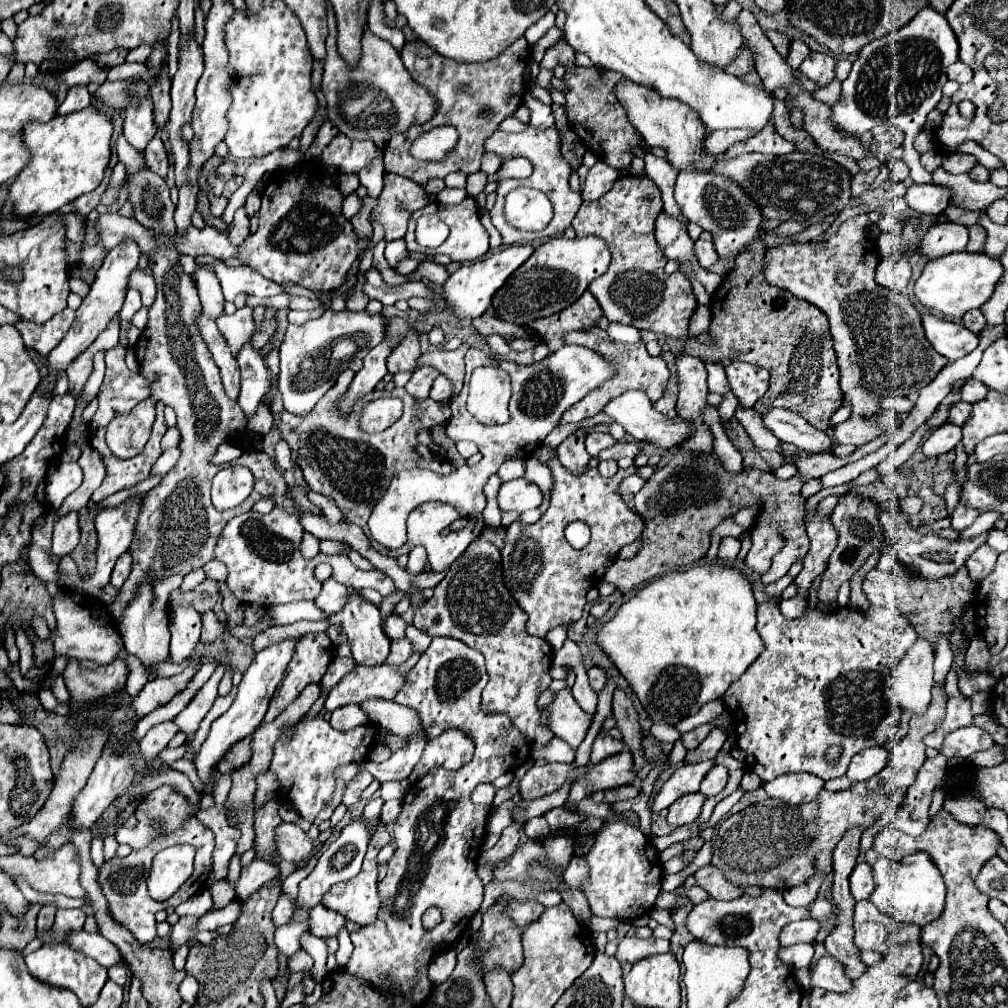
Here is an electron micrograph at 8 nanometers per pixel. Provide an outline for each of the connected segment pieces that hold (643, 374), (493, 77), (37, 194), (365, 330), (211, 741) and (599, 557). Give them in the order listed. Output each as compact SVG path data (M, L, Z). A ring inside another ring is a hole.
M596 326L587 330L574 331L567 334L567 336L565 336L565 342L567 342L567 344L585 346L595 352L599 352L599 354L603 354L609 362L613 362L613 364L617 366L617 374L613 374L613 378L609 378L601 388L591 390L581 402L577 402L575 406L571 406L571 408L563 414L563 418L561 418L559 424L569 424L569 422L579 424L581 420L595 416L597 412L603 410L603 406L605 406L609 400L613 400L615 396L623 394L625 390L643 390L643 392L649 396L649 400L653 400L653 402L663 396L665 386L667 386L667 380L669 380L667 364L665 364L665 360L663 360L661 356L657 356L657 358L649 356L643 342L635 342L635 344L615 344L615 342L610 340L605 330Z
M519 38L509 46L499 58L489 60L489 62L479 62L479 64L459 64L453 62L445 56L435 54L427 44L421 40L407 42L403 50L399 52L405 68L409 74L415 78L415 82L423 84L437 100L439 100L439 110L433 120L429 120L423 126L411 126L403 134L393 134L389 144L385 146L385 170L413 178L417 174L419 184L427 184L429 178L445 178L451 172L463 172L463 174L473 174L479 172L481 168L481 158L485 154L485 138L493 134L499 124L517 112L517 108L523 104L523 94L527 92L525 84L525 68L529 62L529 44L525 38ZM459 86L465 86L463 92L457 92ZM437 126L455 126L459 132L459 142L455 150L445 158L445 162L417 162L415 158L409 156L409 148L415 138L425 134L431 128Z
M87 106L85 110L67 116L55 116L45 124L29 122L23 128L23 142L29 150L31 162L25 164L11 184L1 210L3 216L53 214L75 198L93 192L101 184L109 164L111 132L111 120L95 106Z
M325 310L319 320L309 320L303 326L289 324L285 332L285 340L281 346L281 378L279 392L283 396L285 410L293 414L309 414L319 398L335 384L337 376L349 366L351 358L363 358L373 346L385 340L387 316L385 314L369 314L367 310L349 312L349 310ZM341 340L353 340L355 352L347 356L339 356L335 352Z
M285 640L285 642L279 642L279 644L273 644L261 652L257 652L253 664L249 666L249 670L243 674L243 680L239 684L239 690L237 690L237 698L235 702L231 704L231 708L221 714L213 724L211 724L211 732L207 736L207 740L203 742L201 750L197 752L197 756L193 758L193 766L197 770L197 778L201 782L201 788L197 790L199 796L211 788L213 784L213 774L215 774L215 766L217 762L221 760L221 754L225 754L225 750L229 750L229 746L233 746L233 742L239 742L247 736L253 734L253 730L257 730L257 726L261 726L263 722L263 716L267 712L267 706L273 698L273 692L275 688L279 686L279 682L283 680L283 674L285 674L285 668L293 656L293 650L295 650L295 644L297 640Z
M555 456L549 462L549 468L555 478L555 488L547 514L535 524L513 522L507 528L507 540L501 550L505 584L519 606L529 614L527 632L539 638L559 624L571 624L581 618L585 594L599 582L599 576L595 574L605 574L605 570L617 560L619 550L625 544L635 542L643 532L641 516L627 508L617 494L617 486L623 478L635 474L637 466L619 470L613 478L603 478L595 468L575 476L567 472ZM573 520L583 520L591 528L591 542L583 550L571 548L563 536L565 526Z

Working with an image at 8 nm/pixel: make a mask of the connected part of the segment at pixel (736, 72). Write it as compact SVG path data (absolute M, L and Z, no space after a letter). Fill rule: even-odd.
M741 46L737 60L735 60L727 70L729 70L729 74L733 74L733 76L743 76L743 74L751 72L753 68L755 68L755 62L753 62L753 56L751 56L749 48L747 48L747 46Z

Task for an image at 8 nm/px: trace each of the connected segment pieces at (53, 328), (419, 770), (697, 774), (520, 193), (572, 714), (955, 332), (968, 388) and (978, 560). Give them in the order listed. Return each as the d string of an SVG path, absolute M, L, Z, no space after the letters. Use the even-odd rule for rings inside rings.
M65 308L45 324L33 324L29 320L21 320L15 324L15 328L21 330L21 336L27 348L33 348L39 354L47 356L61 342L61 338L73 324L73 318L75 318L75 310Z
M445 730L445 734L427 740L425 754L413 768L409 780L421 780L425 772L435 766L457 770L469 762L469 758L473 758L473 738L469 738L469 734L461 734L461 730Z
M705 760L699 764L683 764L679 768L675 768L671 778L663 784L659 794L655 796L653 812L669 808L677 798L681 798L685 794L699 792L699 784L711 766L713 766L713 760Z
M515 188L505 198L505 220L523 232L539 232L553 218L553 206L541 190Z
M569 688L555 692L553 700L547 704L547 714L547 724L551 732L573 748L577 748L583 742L593 720L589 718L589 714L583 712Z
M923 316L923 328L931 346L949 362L971 354L979 344L979 336L965 326L955 322L943 322L935 316Z
M971 378L971 380L967 380L967 382L963 384L963 388L961 388L963 402L973 404L973 402L983 400L983 398L985 398L985 394L987 394L987 390L989 390L989 388L987 388L983 382L977 382L975 378Z
M987 544L979 546L965 564L969 568L969 576L975 582L981 582L985 576L989 576L993 572L997 556L999 556L999 552L995 552L991 546L987 546Z

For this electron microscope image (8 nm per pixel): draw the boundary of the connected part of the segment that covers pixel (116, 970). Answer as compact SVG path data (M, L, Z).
M125 964L113 966L113 968L109 970L109 980L113 980L113 982L119 984L119 986L125 986L125 982L127 982L127 966L125 966Z

